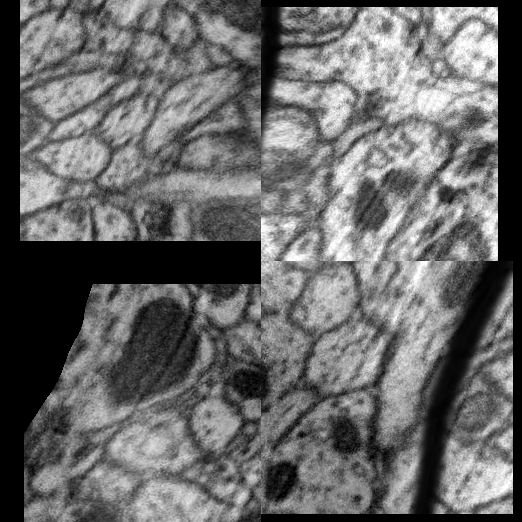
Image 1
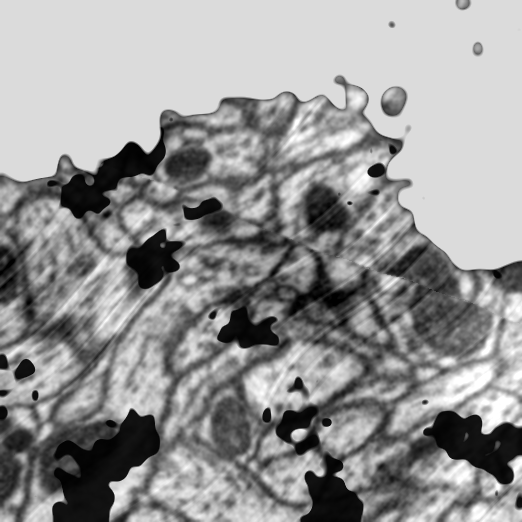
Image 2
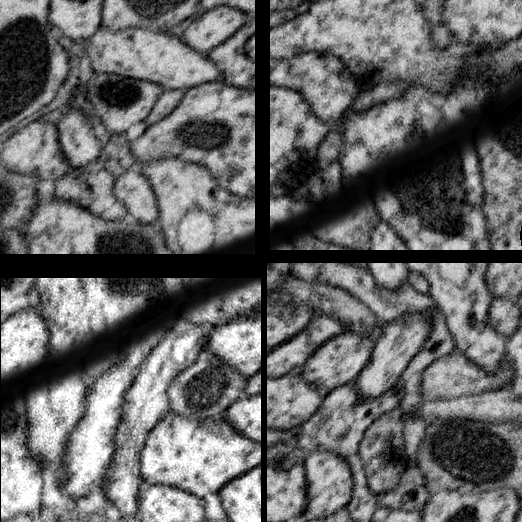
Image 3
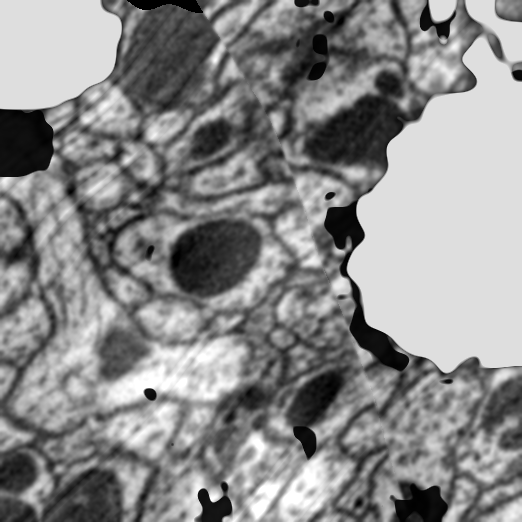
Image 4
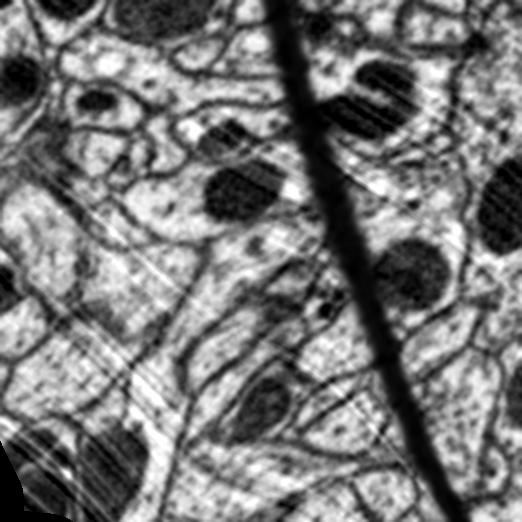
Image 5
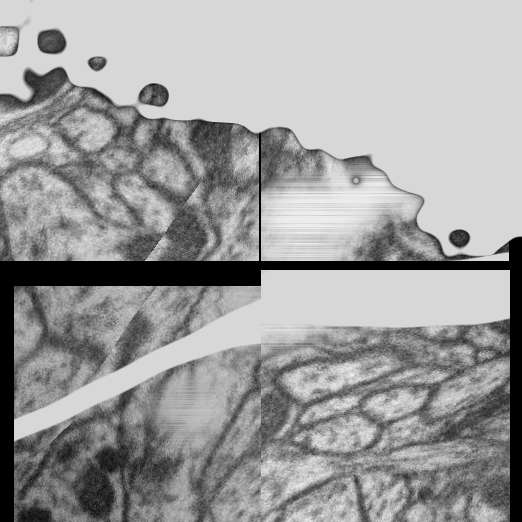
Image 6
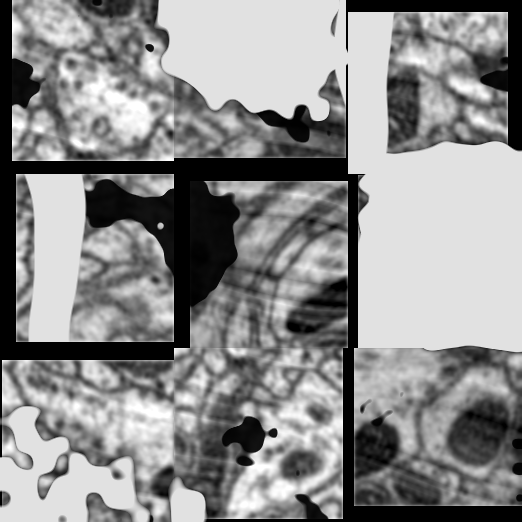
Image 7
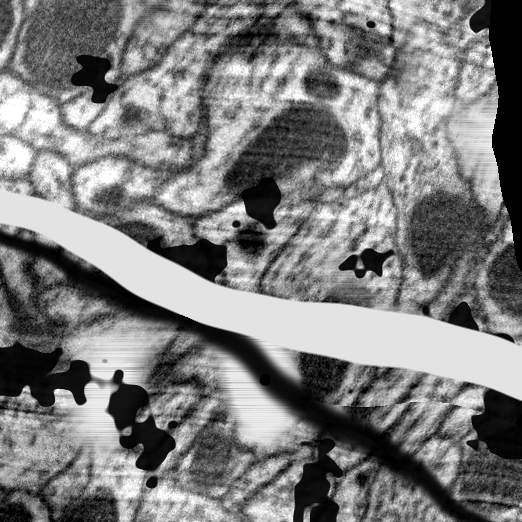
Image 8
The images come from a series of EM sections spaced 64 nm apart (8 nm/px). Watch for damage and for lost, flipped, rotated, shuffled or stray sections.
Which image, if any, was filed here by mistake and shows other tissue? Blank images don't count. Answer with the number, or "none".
7

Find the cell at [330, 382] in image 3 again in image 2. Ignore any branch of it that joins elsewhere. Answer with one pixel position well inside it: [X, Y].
[338, 437]

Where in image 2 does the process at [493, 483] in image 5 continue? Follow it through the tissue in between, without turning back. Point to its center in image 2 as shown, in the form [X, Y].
[491, 485]

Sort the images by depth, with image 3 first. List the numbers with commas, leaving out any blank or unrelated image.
3, 1, 6, 2, 5, 8, 4

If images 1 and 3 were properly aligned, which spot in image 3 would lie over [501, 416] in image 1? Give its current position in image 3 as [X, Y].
[237, 388]

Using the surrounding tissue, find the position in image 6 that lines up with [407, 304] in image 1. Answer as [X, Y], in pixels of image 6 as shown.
[97, 331]

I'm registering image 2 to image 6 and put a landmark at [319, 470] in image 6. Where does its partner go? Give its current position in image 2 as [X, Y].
[265, 514]

